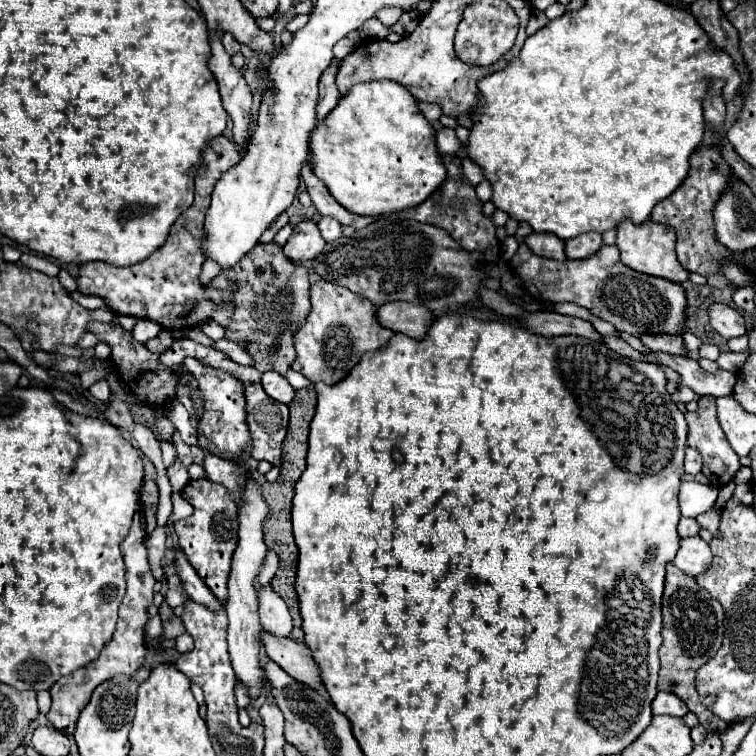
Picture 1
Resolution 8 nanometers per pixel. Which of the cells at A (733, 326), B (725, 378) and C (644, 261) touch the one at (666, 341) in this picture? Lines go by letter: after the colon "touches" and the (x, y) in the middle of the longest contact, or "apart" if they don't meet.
A: apart
B: touches (669, 353)
C: apart

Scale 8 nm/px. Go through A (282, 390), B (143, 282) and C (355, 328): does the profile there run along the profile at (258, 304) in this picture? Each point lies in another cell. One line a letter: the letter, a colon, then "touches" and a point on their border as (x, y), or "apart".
A: touches (274, 371)
B: touches (231, 317)
C: touches (300, 326)

